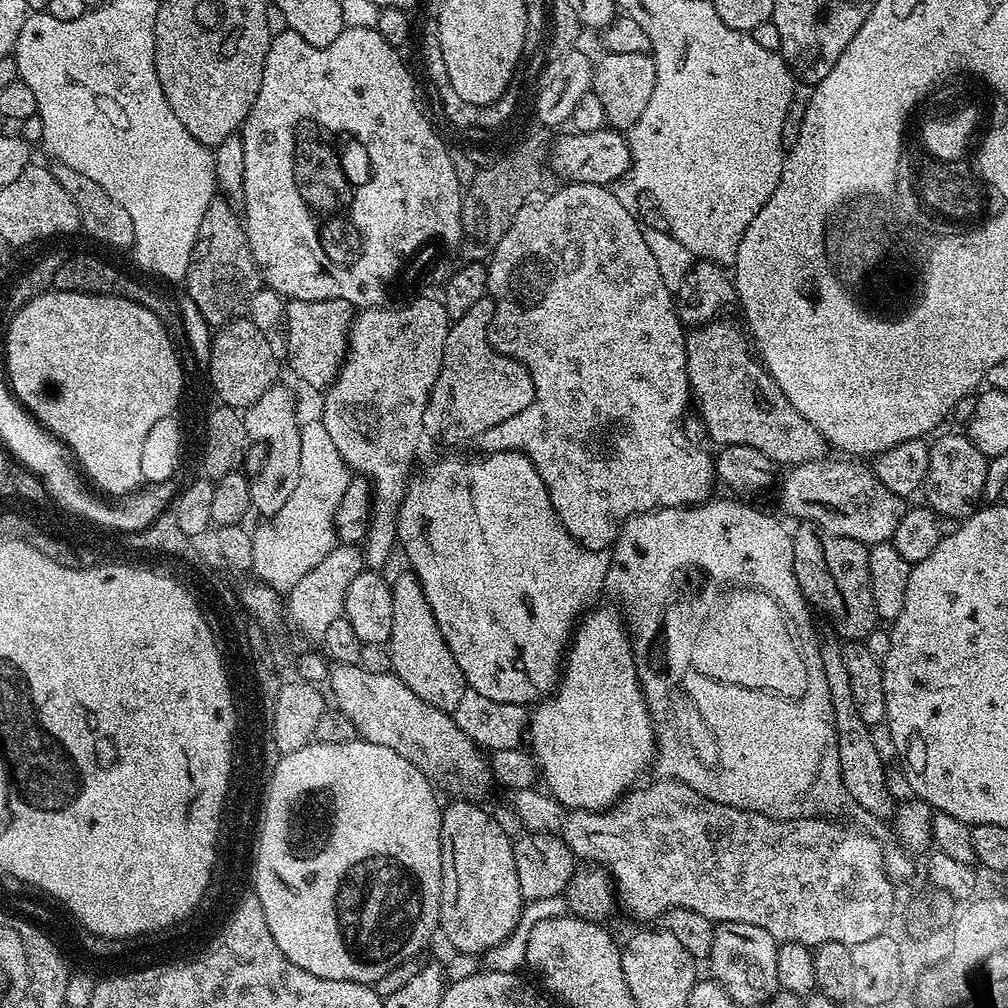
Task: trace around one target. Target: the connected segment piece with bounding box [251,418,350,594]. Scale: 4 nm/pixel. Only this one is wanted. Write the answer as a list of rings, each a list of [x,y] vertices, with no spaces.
[[[323,419],[305,423],[300,429],[300,472],[296,476],[294,494],[286,498],[282,510],[251,529],[254,542],[251,571],[257,572],[260,575],[257,577],[269,588],[280,594],[291,592],[292,587],[302,582],[302,578],[336,547],[334,510],[338,510],[338,502],[342,502],[342,494],[346,494],[349,479],[348,463],[338,454],[338,446],[334,446]]]

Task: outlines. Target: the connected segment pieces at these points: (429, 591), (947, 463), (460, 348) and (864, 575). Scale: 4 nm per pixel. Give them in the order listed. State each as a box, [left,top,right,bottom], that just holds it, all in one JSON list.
[[396,452,612,705],[922,434,989,518],[424,295,534,444],[791,522,878,641]]

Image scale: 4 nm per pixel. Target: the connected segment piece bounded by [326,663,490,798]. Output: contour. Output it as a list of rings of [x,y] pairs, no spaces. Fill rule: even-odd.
[[[333,663],[331,665],[331,667],[329,667],[329,669],[328,669],[328,679],[326,681],[326,688],[327,688],[327,691],[330,693],[330,696],[331,696],[331,692],[330,691],[332,691],[332,696],[333,696],[334,699],[336,699],[335,707],[342,714],[346,714],[346,718],[350,718],[350,722],[354,722],[354,726],[356,727],[356,734],[357,734],[357,737],[359,737],[359,739],[361,739],[361,740],[369,740],[370,742],[374,742],[378,746],[386,746],[390,750],[394,750],[394,754],[402,754],[402,758],[406,758],[406,762],[410,762],[414,766],[418,766],[418,770],[422,770],[422,774],[424,775],[424,777],[426,777],[426,779],[428,779],[428,780],[431,780],[433,785],[439,786],[441,789],[443,789],[442,787],[444,787],[446,791],[453,792],[451,794],[453,797],[456,797],[456,798],[476,798],[476,795],[478,795],[479,792],[484,792],[484,791],[487,790],[488,782],[490,784],[490,768],[489,768],[489,765],[486,763],[485,758],[483,760],[483,758],[480,757],[480,755],[482,755],[482,752],[481,752],[481,749],[477,746],[477,744],[475,744],[469,738],[469,736],[467,736],[466,734],[462,734],[462,730],[457,726],[457,724],[455,724],[452,721],[451,715],[449,715],[449,713],[443,712],[442,710],[438,710],[437,708],[435,708],[434,706],[430,706],[426,702],[422,702],[422,698],[418,698],[418,694],[414,694],[414,690],[410,690],[410,686],[406,686],[405,684],[403,684],[401,682],[401,680],[399,680],[397,678],[397,676],[395,674],[393,674],[391,671],[383,672],[382,674],[370,674],[370,670],[366,670],[365,668],[360,667],[359,664],[338,664],[338,663]]]

